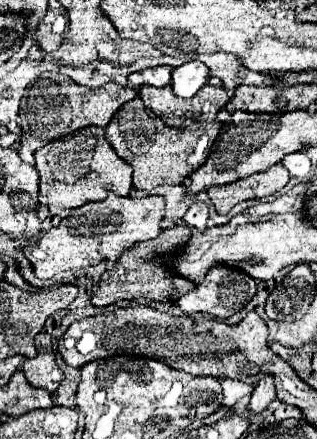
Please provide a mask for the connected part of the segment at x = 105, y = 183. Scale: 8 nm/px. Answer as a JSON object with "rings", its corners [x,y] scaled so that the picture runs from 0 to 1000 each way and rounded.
{"rings":[[[284,287],[278,305],[303,305],[303,333],[290,333],[290,360],[278,360],[278,396],[252,405],[252,415],[227,415],[227,424],[202,424],[202,415],[177,415],[164,396],[139,396],[139,415],[126,415],[126,442],[151,460],[151,478],[164,492],[189,487],[196,478],[252,474],[278,460],[328,456],[341,437],[360,437],[372,446],[404,446],[416,428],[416,383],[391,374],[391,364],[372,360],[372,351],[353,342],[353,333],[328,314],[328,292]]]}

